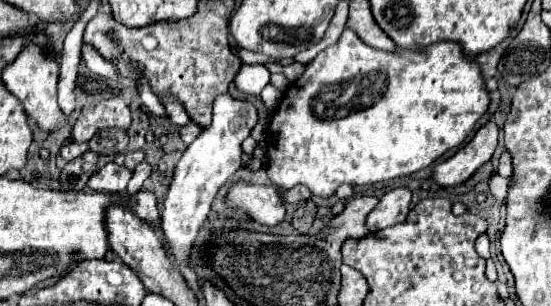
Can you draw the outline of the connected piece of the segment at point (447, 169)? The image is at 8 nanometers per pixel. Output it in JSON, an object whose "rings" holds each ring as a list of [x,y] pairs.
{"rings":[[[495,122],[483,124],[477,134],[467,142],[461,150],[457,150],[451,158],[437,164],[433,172],[433,180],[441,186],[455,186],[471,178],[471,174],[491,160],[497,148],[499,126]]]}

